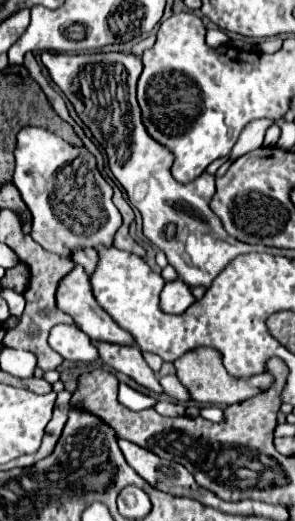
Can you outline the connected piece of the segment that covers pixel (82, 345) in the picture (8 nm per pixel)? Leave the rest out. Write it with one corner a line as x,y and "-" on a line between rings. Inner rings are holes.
66,324
54,326
48,342
66,360
72,360
72,362
96,362
98,360
96,346
78,326
66,326

